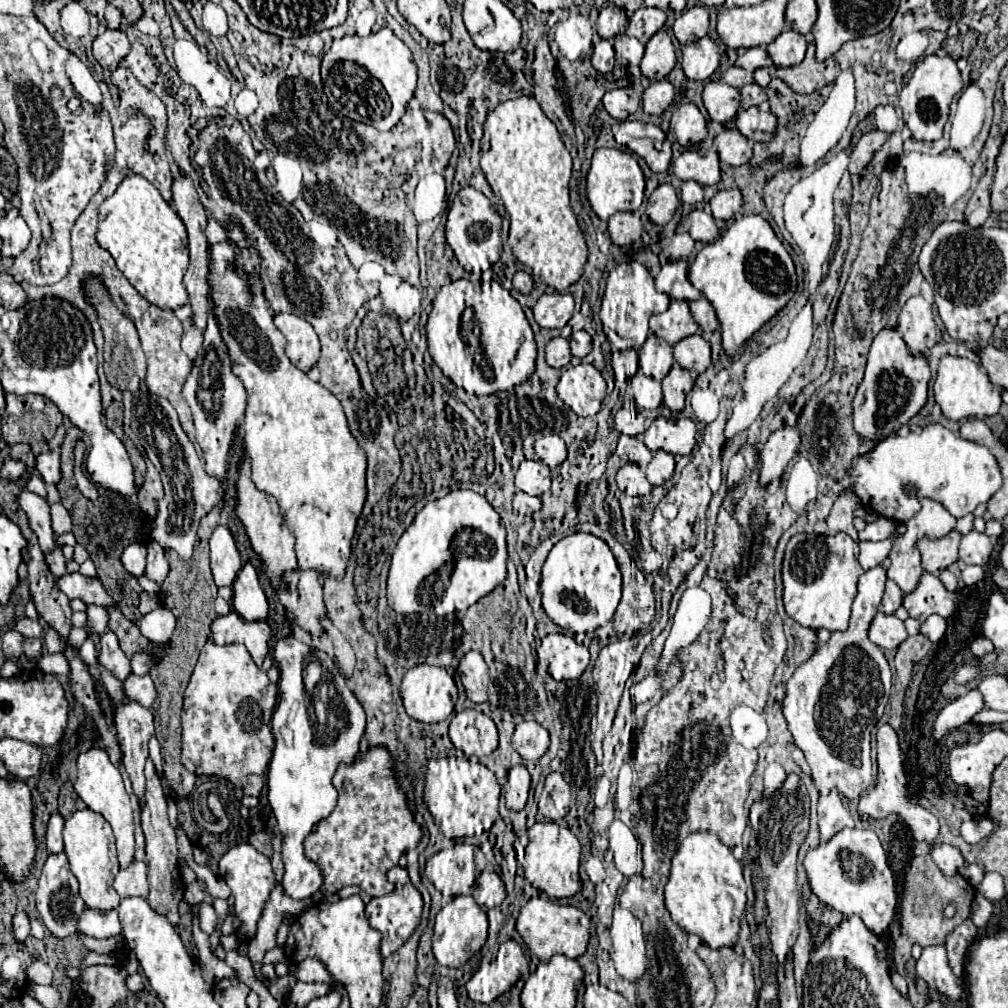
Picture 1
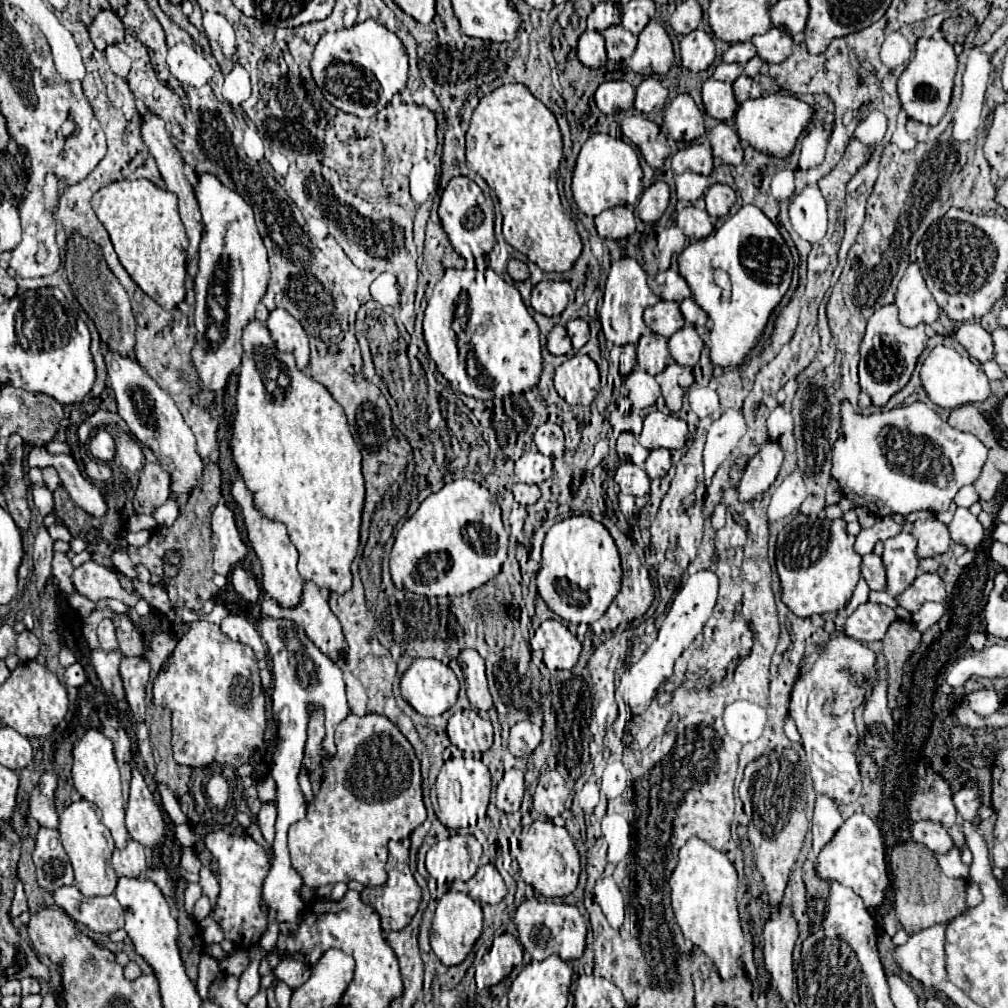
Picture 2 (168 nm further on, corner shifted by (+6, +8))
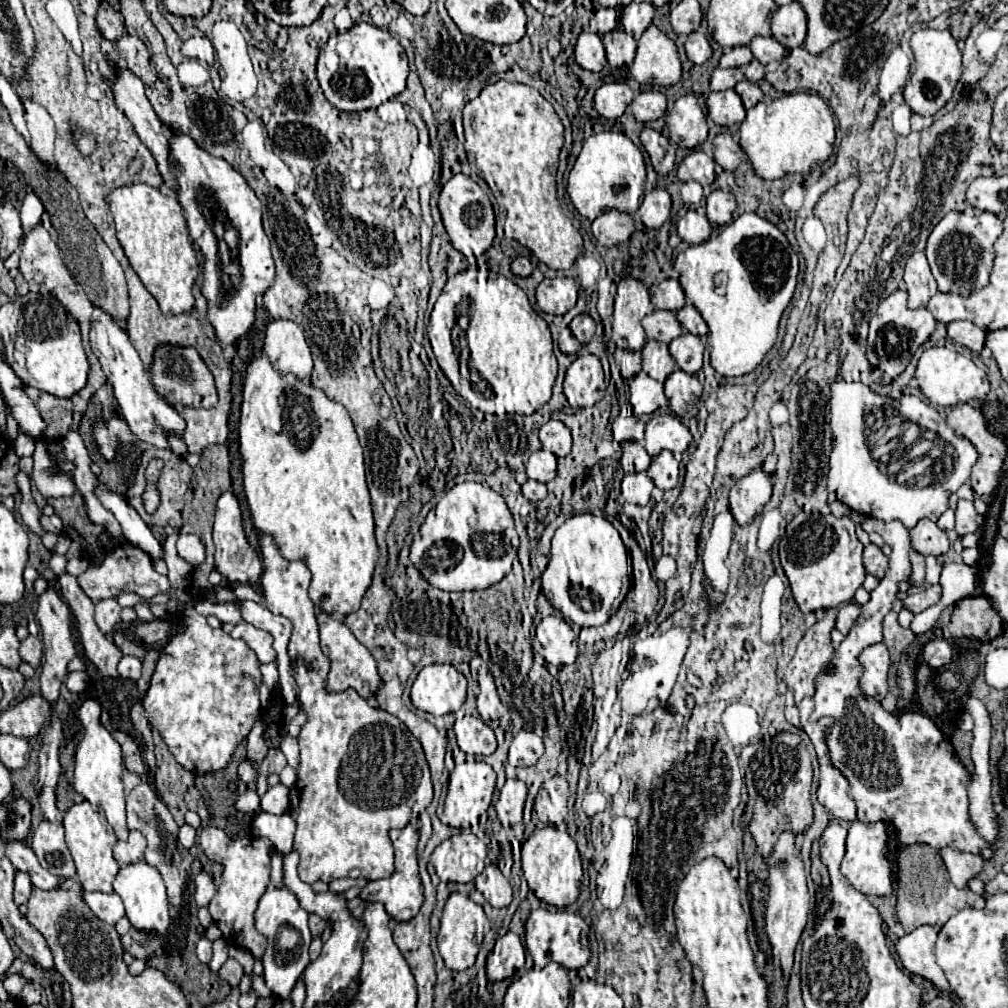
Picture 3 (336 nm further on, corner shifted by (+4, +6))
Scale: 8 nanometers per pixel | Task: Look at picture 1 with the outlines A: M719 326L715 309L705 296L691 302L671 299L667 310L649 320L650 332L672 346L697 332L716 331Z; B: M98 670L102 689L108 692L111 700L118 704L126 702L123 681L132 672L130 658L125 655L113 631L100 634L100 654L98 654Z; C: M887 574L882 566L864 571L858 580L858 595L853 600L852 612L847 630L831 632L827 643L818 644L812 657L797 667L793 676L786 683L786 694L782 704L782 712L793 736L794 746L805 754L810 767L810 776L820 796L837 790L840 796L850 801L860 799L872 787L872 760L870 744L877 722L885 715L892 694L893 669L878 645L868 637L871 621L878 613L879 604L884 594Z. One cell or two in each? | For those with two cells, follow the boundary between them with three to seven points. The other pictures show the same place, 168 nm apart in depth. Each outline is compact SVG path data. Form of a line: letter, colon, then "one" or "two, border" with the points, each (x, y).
A: two, border (688, 302), (691, 316), (700, 331)
B: two, border (98, 664), (101, 663), (122, 682)
C: one

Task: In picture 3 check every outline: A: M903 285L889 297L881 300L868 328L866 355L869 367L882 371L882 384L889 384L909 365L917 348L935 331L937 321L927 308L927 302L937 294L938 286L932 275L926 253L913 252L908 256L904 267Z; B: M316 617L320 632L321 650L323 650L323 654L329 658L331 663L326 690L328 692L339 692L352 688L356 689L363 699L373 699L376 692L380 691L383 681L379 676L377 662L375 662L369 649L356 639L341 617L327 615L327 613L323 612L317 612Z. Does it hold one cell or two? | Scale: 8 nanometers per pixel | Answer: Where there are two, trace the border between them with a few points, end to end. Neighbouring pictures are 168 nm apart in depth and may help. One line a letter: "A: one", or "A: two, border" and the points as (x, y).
A: two, border (902, 287), (907, 292), (907, 305), (910, 308), (925, 306)
B: one

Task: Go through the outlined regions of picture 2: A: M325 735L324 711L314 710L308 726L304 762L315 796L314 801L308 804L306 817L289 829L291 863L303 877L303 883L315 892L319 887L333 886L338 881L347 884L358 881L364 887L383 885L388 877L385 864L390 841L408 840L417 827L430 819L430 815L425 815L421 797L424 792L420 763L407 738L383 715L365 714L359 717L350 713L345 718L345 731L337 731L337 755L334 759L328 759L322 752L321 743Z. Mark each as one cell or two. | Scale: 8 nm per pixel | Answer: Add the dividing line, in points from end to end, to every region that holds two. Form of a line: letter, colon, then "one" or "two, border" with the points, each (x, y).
A: one

